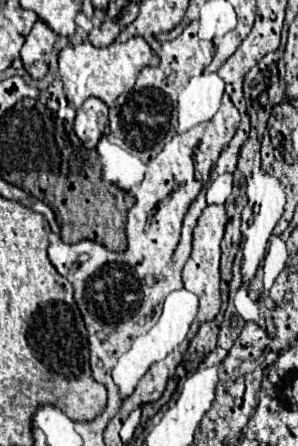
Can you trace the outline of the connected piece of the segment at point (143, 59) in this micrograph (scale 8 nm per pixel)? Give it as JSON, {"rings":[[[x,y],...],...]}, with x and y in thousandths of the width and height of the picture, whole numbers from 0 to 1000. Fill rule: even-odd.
{"rings":[[[443,83],[423,96],[383,92],[356,110],[329,110],[302,101],[302,92],[282,92],[268,101],[228,101],[201,114],[195,141],[221,222],[262,244],[295,217],[329,217],[356,235],[389,231],[396,213],[443,204],[443,191],[483,150],[530,146],[530,128],[510,119],[503,101],[477,83]]]}

